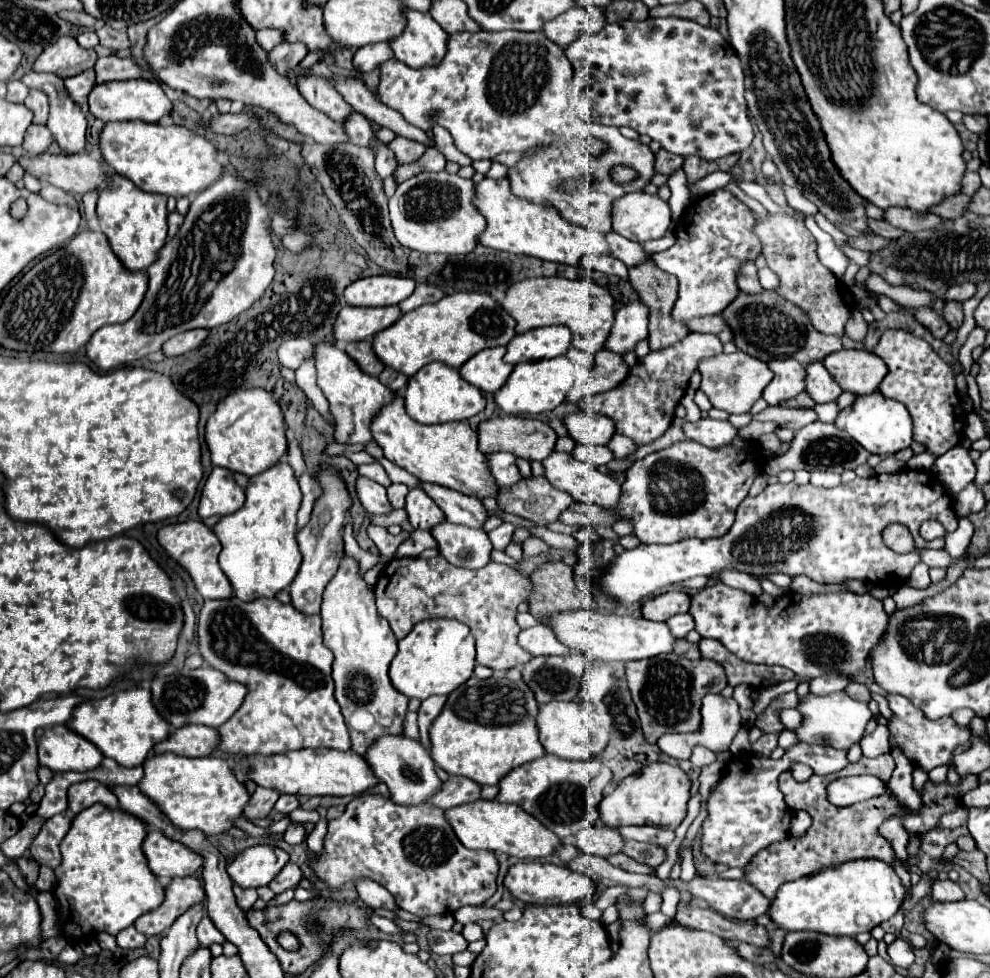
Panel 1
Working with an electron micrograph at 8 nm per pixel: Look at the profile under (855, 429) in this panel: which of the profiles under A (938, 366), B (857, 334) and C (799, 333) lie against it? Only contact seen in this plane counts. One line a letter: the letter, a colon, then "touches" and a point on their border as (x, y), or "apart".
A: touches (906, 409)
B: apart
C: apart

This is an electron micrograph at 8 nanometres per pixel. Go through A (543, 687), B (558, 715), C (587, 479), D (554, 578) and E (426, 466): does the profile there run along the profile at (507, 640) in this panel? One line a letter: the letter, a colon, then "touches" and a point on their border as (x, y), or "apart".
A: touches (525, 663)
B: apart
C: apart
D: touches (533, 588)
E: apart

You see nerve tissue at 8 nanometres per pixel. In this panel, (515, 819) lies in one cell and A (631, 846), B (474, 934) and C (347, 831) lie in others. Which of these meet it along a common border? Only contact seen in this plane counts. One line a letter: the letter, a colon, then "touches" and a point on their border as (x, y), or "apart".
A: apart
B: apart
C: touches (460, 840)

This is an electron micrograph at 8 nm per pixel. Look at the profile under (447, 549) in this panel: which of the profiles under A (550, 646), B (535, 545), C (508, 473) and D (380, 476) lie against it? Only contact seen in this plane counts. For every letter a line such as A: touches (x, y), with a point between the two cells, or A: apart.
A: apart
B: apart
C: apart
D: apart

